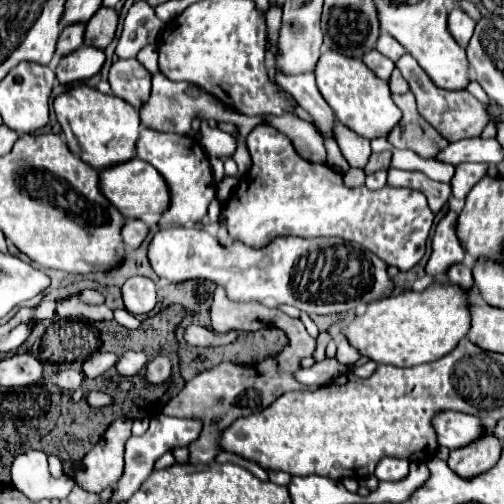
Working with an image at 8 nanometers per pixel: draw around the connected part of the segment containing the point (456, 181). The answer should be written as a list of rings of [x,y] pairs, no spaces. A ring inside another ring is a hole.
[[[458,164],[456,174],[450,182],[452,194],[456,198],[464,200],[468,196],[470,188],[474,188],[474,184],[478,184],[478,180],[482,180],[482,176],[486,176],[486,168],[488,168],[488,164]]]

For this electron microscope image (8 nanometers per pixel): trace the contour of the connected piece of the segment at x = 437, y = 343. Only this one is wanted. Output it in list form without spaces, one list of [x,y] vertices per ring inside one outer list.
[[[442,282],[430,284],[422,292],[404,292],[388,296],[366,306],[364,314],[356,314],[344,324],[344,336],[360,356],[398,368],[410,368],[434,362],[446,356],[470,330],[470,294],[466,296],[458,286]]]

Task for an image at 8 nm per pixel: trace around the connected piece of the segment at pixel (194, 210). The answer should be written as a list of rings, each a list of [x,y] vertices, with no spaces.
[[[142,126],[136,156],[140,160],[150,162],[168,182],[170,186],[170,208],[162,214],[160,224],[180,224],[180,226],[194,226],[196,222],[204,220],[208,204],[216,198],[216,182],[212,176],[210,160],[196,136],[182,136],[182,134],[168,134],[168,132],[152,132],[152,128]]]

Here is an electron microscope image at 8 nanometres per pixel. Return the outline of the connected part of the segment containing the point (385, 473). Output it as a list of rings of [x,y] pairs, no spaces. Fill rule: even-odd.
[[[382,458],[380,464],[376,466],[376,478],[388,480],[388,482],[396,482],[396,480],[404,480],[410,472],[410,466],[406,460],[398,460],[398,458]]]

